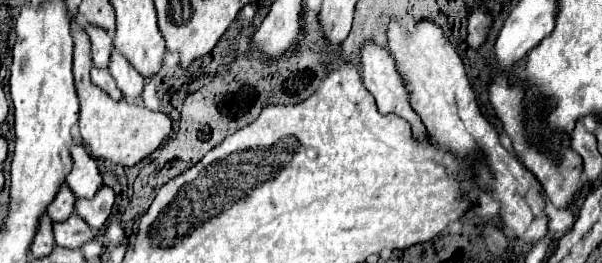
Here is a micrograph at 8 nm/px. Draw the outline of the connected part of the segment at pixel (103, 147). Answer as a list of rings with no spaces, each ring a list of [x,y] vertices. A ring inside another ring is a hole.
[[[73,23],[73,39],[75,39],[75,55],[73,55],[73,77],[75,77],[75,89],[81,103],[81,115],[79,115],[79,131],[83,145],[95,159],[109,161],[113,165],[133,167],[143,157],[153,153],[169,135],[171,135],[171,119],[165,113],[149,111],[145,107],[129,105],[129,103],[117,103],[111,101],[105,91],[101,91],[97,85],[89,81],[89,69],[93,67],[91,55],[89,55],[89,37],[85,31]]]

